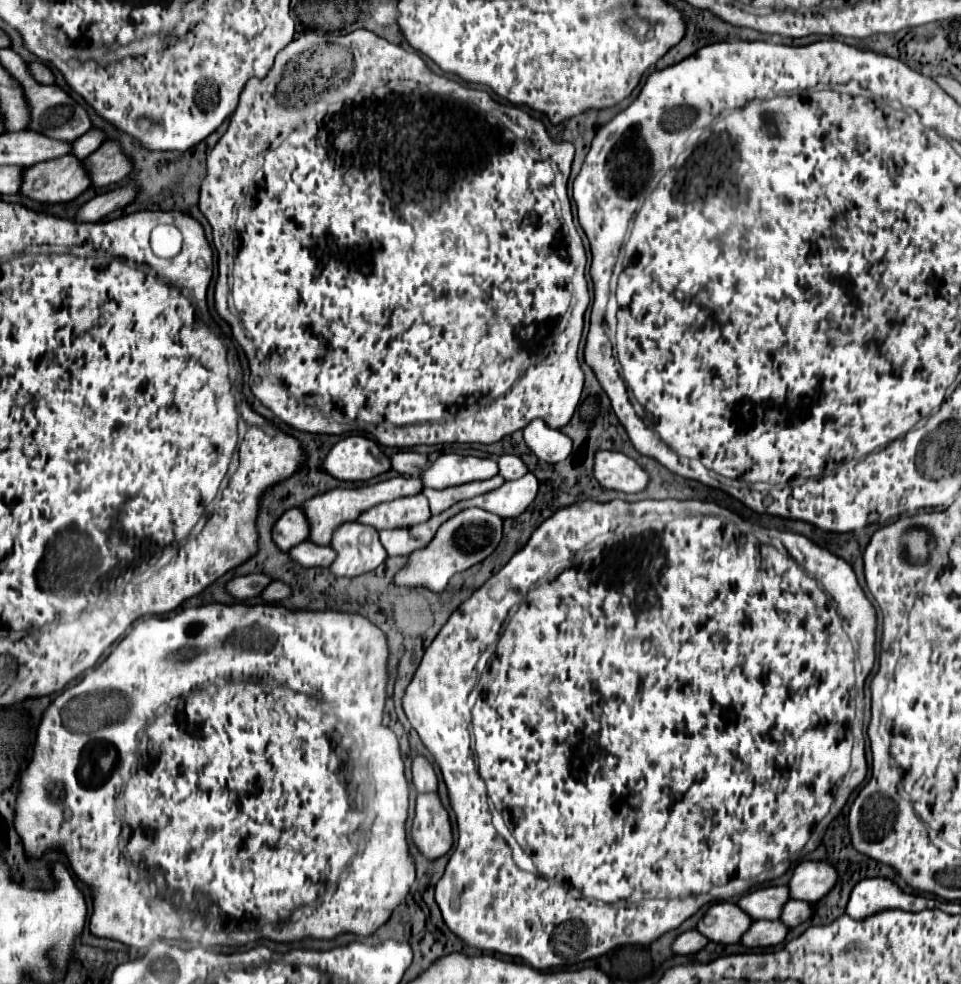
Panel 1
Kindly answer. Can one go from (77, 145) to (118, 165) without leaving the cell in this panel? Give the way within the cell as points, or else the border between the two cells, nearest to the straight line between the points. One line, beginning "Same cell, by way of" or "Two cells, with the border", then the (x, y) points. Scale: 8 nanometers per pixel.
Two cells, with the border (82, 160), (86, 159), (89, 155), (91, 155), (93, 151), (96, 151), (104, 143), (104, 140)

